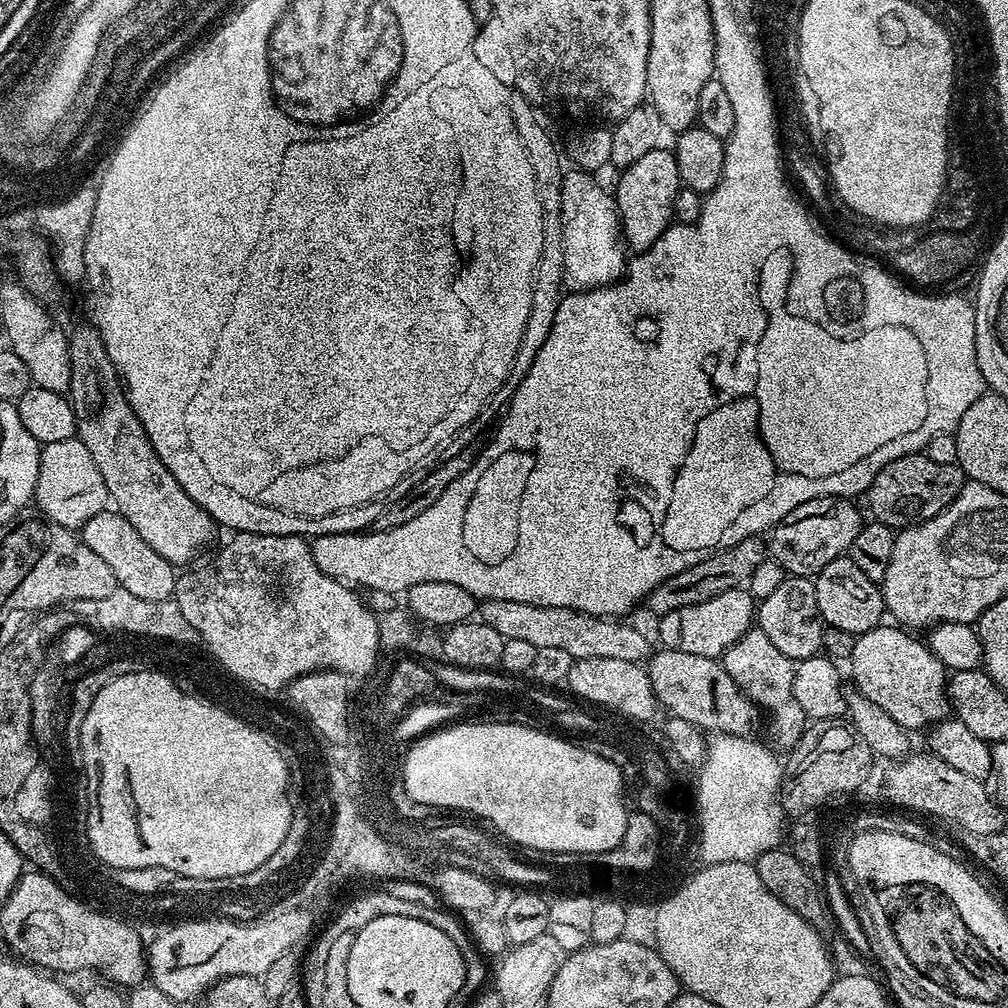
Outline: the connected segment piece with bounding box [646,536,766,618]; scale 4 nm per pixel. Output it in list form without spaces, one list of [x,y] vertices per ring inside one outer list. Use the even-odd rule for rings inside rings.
[[[751,536],[734,546],[712,553],[702,562],[674,574],[674,578],[666,578],[647,596],[646,605],[656,618],[670,614],[670,610],[678,610],[682,606],[698,606],[698,602],[707,602],[718,594],[726,594],[726,590],[743,588],[747,585],[750,574],[758,570],[758,566],[766,559],[766,544],[763,539]]]

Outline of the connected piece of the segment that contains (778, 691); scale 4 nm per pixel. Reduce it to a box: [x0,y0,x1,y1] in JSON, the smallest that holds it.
[722,626,806,750]

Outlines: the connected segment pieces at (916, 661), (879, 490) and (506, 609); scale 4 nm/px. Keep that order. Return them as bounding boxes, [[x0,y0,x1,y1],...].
[[851,627,950,730],[866,454,965,530],[478,600,653,664]]

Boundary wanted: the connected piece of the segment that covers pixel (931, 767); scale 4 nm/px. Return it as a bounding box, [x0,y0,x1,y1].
[888,754,1004,834]

